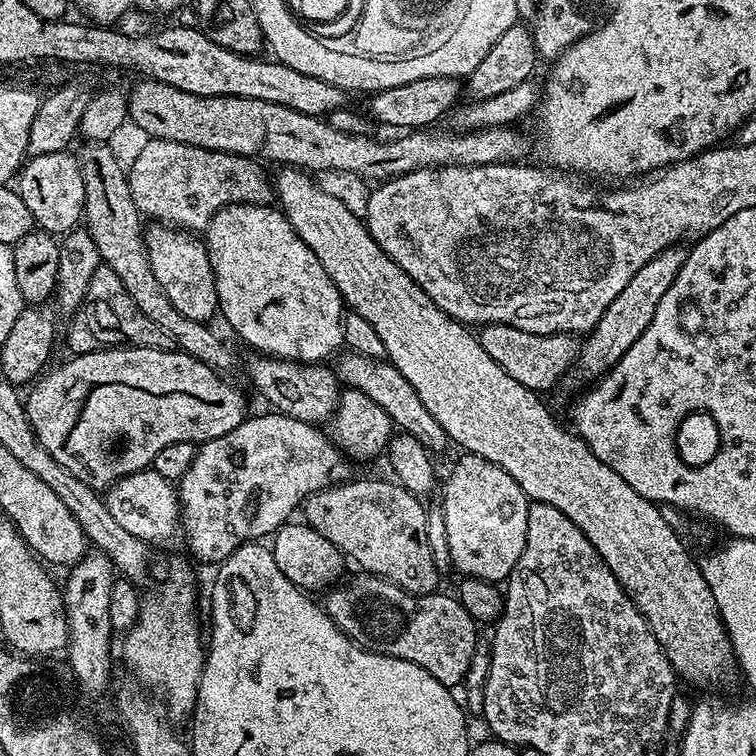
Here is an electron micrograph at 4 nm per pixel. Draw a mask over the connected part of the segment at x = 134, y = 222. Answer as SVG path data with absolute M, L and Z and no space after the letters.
M89 143L88 148L78 152L80 169L82 170L82 182L86 186L84 195L84 218L83 223L89 235L98 248L101 261L122 278L122 286L126 286L126 294L134 298L134 306L154 322L154 326L162 326L166 334L170 334L173 345L179 351L188 356L198 358L206 362L211 368L215 368L221 374L228 374L235 362L236 356L228 349L228 344L203 320L186 318L175 308L174 302L166 298L166 290L154 278L154 270L150 268L148 247L144 245L145 229L140 228L142 217L139 210L134 206L134 198L130 194L128 174L123 166L118 164L107 143Z

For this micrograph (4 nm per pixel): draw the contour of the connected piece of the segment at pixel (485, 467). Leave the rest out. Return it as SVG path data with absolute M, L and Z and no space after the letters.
M461 455L444 484L442 507L446 514L446 542L450 542L452 567L461 577L507 581L526 546L528 496L494 462L481 456Z

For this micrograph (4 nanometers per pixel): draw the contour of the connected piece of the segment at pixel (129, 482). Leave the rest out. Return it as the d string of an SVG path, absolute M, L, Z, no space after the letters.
M146 468L143 472L135 472L130 476L122 476L107 489L104 496L106 506L114 519L134 538L155 546L163 540L172 540L182 528L182 513L178 488L173 481L162 478L156 469Z

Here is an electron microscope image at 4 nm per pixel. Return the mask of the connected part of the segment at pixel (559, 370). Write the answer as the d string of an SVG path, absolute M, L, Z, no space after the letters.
M486 324L479 329L480 344L514 378L514 382L522 382L530 391L545 394L564 375L569 375L570 369L576 363L576 355L580 353L581 341L573 333L559 332L543 336L530 334L526 330L518 330L513 324Z

